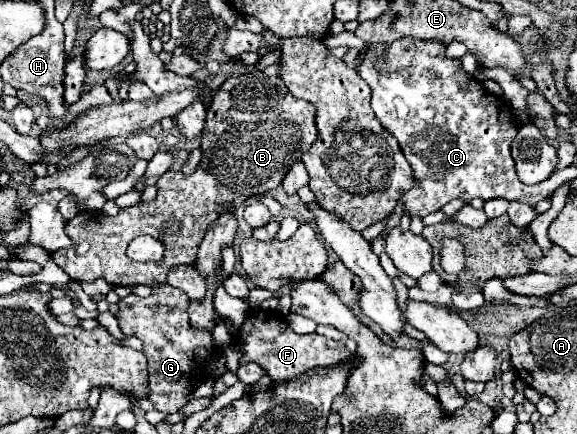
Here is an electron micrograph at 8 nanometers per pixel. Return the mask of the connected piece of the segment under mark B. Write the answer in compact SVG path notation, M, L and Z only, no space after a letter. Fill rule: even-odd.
M251 72L227 78L207 106L201 166L189 176L173 170L165 172L157 180L159 194L153 202L123 208L117 216L95 210L79 212L67 222L65 232L75 244L89 242L89 252L79 256L75 248L67 248L51 256L71 280L79 282L93 282L97 278L105 278L113 286L153 286L155 282L165 282L171 266L195 264L199 244L209 224L221 214L223 202L237 208L243 200L281 186L289 166L309 150L313 140L317 140L315 106L293 98L279 76L271 78L263 72ZM141 234L153 234L153 238L163 242L165 254L159 262L133 262L125 256L127 244Z

